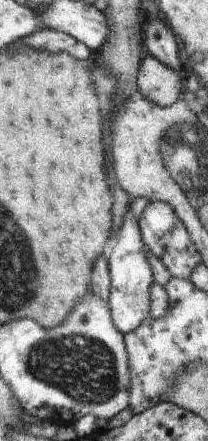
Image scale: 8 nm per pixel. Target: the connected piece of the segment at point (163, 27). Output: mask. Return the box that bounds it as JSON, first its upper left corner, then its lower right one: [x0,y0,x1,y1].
[143,18,184,71]

